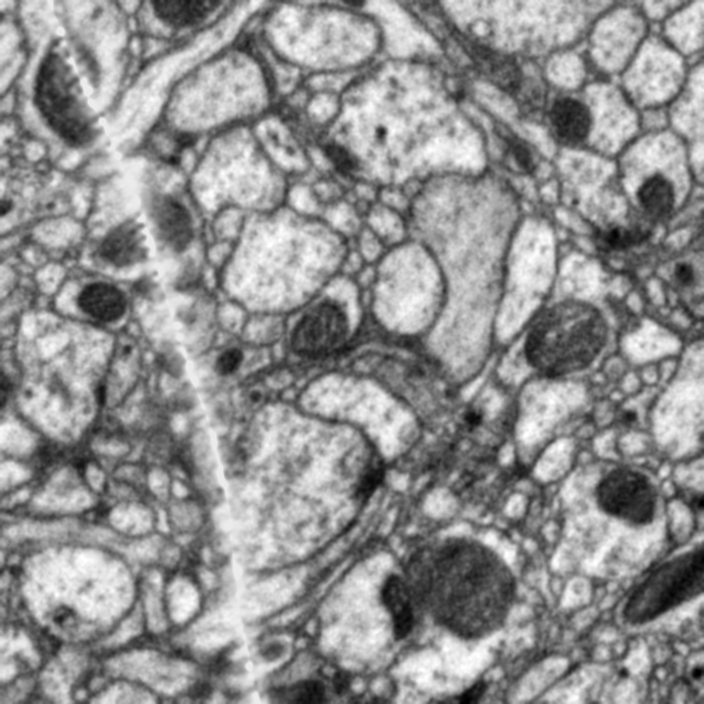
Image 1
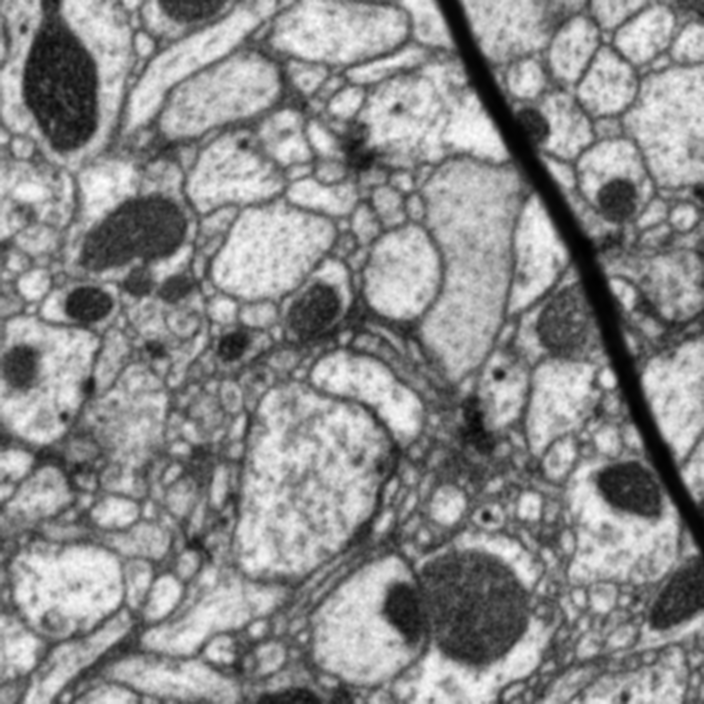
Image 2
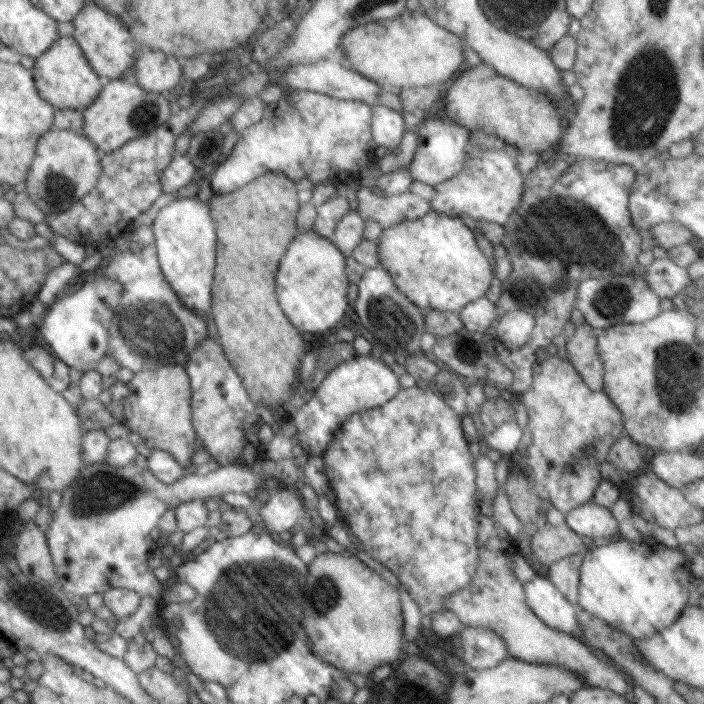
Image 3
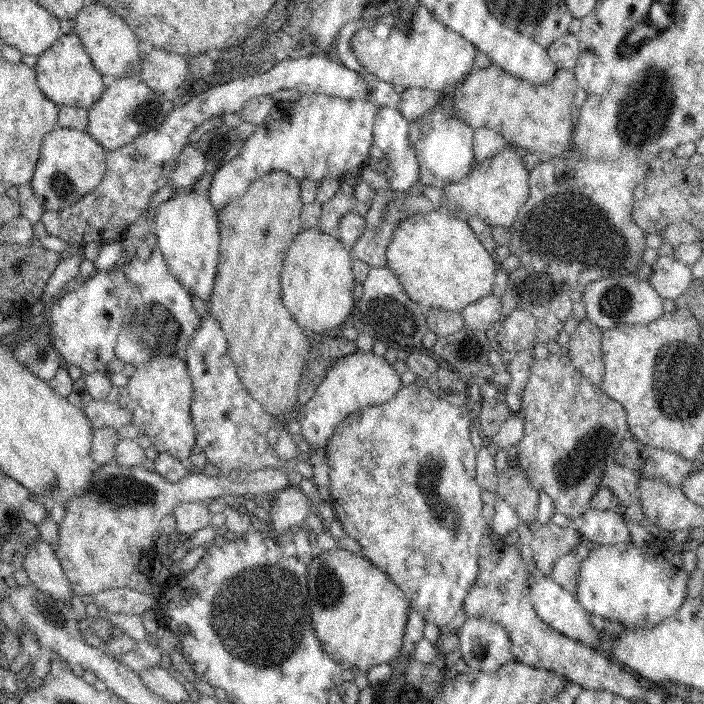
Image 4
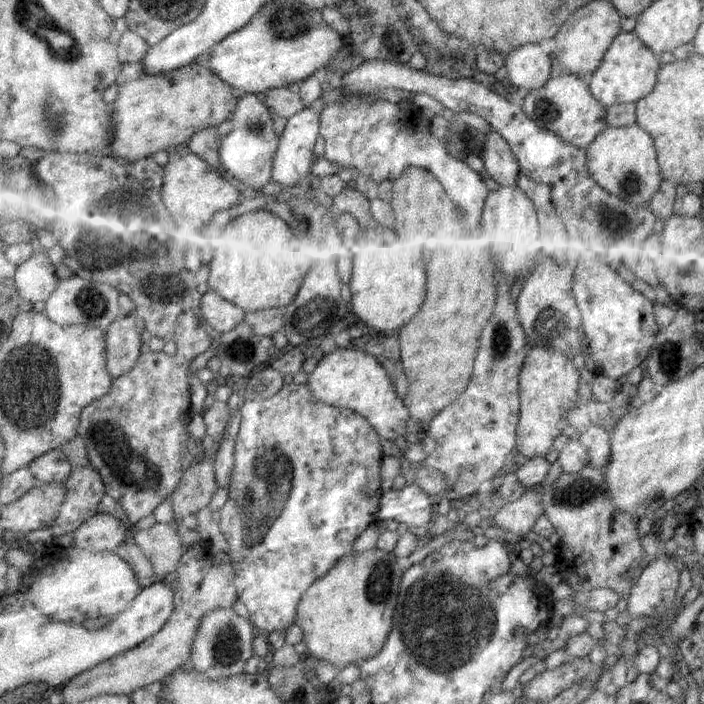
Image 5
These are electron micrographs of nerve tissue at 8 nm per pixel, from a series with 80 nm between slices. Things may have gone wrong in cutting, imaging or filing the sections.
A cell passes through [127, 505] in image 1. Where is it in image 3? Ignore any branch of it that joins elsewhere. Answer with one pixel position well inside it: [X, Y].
[593, 522]

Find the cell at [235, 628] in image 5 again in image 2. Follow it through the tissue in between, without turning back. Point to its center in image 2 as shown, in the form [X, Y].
[223, 652]

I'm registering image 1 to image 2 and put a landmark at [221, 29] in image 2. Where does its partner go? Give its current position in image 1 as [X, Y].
[206, 30]

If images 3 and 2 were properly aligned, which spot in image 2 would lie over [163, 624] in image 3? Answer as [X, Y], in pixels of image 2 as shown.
[561, 622]

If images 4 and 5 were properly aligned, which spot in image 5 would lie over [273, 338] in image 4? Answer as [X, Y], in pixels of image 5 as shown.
[437, 339]

